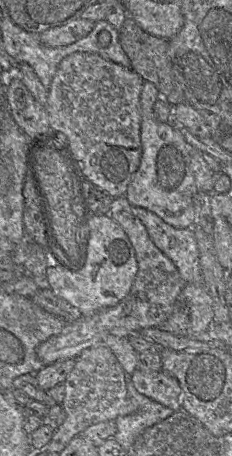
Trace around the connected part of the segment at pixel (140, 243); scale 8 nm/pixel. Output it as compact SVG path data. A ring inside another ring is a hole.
M125 196L113 198L109 215L123 228L135 250L138 271L131 289L117 305L101 309L90 316L81 316L67 323L59 334L40 343L36 354L44 365L69 358L76 359L86 348L105 345L105 337L109 334L129 337L144 328L159 327L171 315L176 299L186 284L173 262L154 245L146 227L133 213L132 205Z

